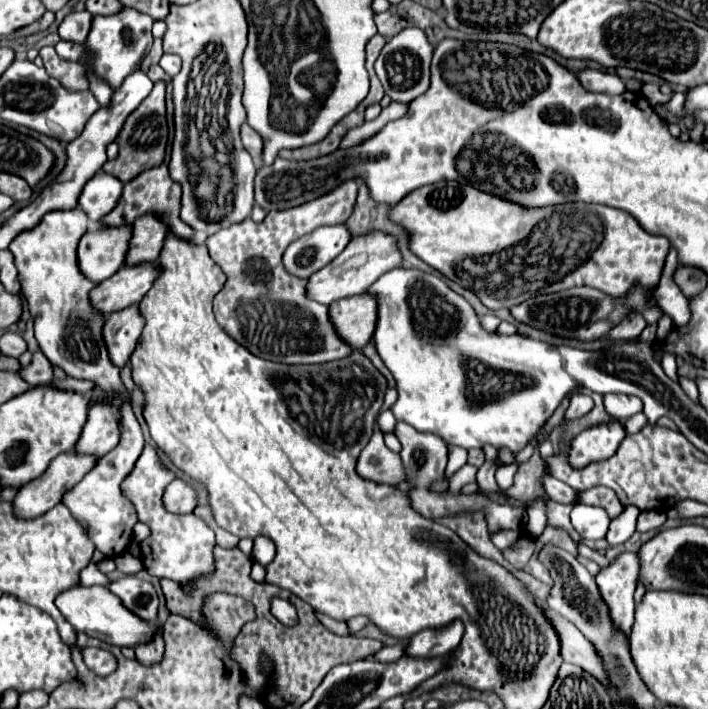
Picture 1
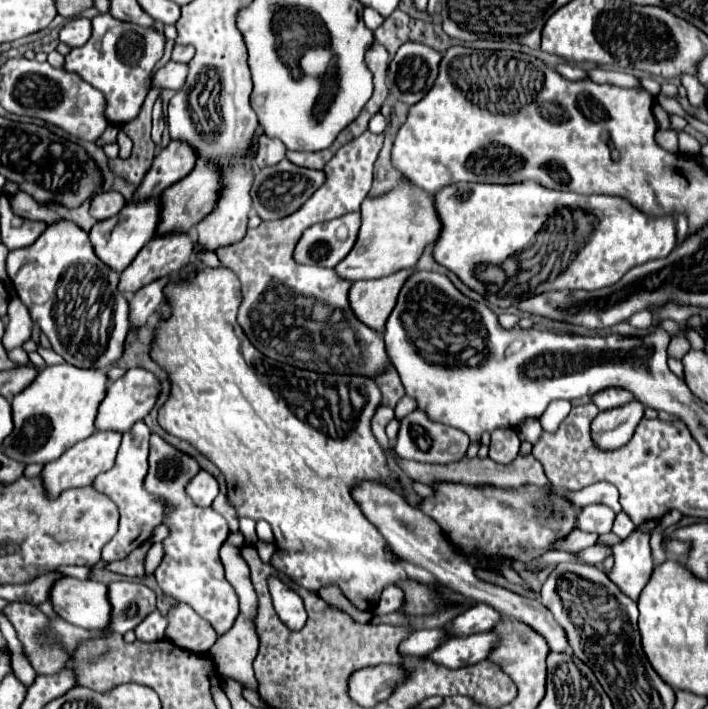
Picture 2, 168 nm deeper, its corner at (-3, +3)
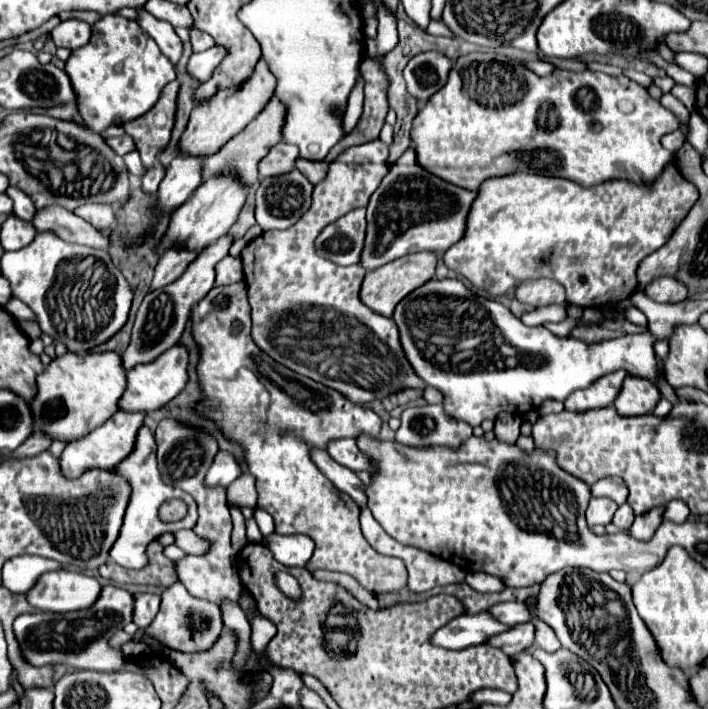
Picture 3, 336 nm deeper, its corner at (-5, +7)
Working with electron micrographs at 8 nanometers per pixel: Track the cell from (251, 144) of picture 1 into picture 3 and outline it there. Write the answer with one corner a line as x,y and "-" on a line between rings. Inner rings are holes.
280,141
270,149
270,153
260,161
260,177
278,177
294,169
298,157
298,147

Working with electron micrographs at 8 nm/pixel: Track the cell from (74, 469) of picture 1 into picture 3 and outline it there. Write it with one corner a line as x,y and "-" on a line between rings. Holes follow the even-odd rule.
122,409
122,411
114,413
108,421
104,421
104,425
100,425
100,429
94,429
92,433
88,433
88,437
80,437
80,441
68,443
68,447
64,449
64,453
60,457
64,477
68,477
68,479
80,477
88,467
100,467
100,469
116,467
124,457
128,457
128,453
132,453
138,429
142,425
144,425
144,413
128,413

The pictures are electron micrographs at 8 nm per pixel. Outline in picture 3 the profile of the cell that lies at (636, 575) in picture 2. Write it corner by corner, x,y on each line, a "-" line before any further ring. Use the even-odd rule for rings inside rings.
666,507
660,509
650,509
648,513
636,517
634,525
630,527
630,535
634,535
640,541
648,541
652,537
652,533
658,529
658,525
662,523
662,513

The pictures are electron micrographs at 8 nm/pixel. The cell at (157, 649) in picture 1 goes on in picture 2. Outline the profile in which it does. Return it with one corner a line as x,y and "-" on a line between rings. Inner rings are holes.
154,611
154,613
150,613
150,615
134,629
136,639
138,639
138,641
144,641
144,643
158,641
158,639
164,637
166,625
168,625
166,617
162,617
160,611

